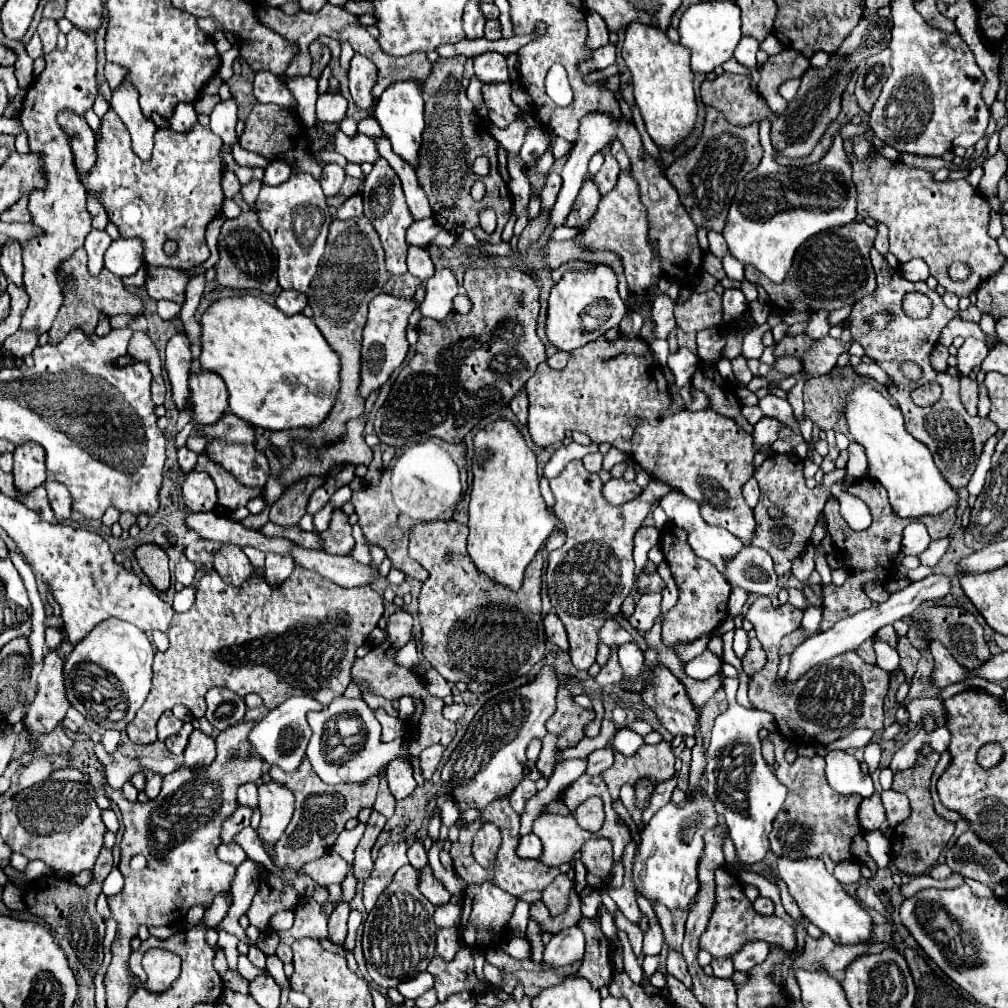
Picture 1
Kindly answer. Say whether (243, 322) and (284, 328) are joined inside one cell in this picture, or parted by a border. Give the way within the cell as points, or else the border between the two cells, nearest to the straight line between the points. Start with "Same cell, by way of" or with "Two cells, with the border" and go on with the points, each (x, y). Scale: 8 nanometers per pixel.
Same cell, by way of (274, 338)

